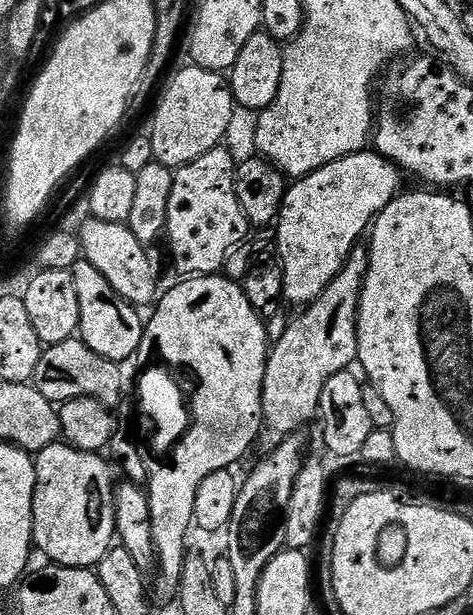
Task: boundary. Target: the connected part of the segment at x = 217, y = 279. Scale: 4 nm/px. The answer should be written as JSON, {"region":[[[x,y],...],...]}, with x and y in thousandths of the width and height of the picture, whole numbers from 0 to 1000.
{"region":[[[474,446],[421,447],[391,450],[357,475],[342,478],[321,501],[323,514],[313,514],[307,540],[313,551],[332,551],[349,584],[366,584],[366,590],[391,590],[391,597],[408,597],[416,603],[416,616],[425,616],[423,641],[416,642],[416,688],[408,688],[408,701],[400,701],[400,714],[374,727],[374,740],[366,740],[366,753],[357,759],[332,759],[315,766],[311,803],[319,828],[319,860],[323,862],[323,893],[332,935],[332,967],[340,974],[376,972],[383,933],[395,907],[391,875],[400,870],[400,855],[410,855],[412,802],[421,802],[421,789],[446,776],[446,769],[482,766],[501,753],[552,712],[556,683],[552,678],[552,647],[556,646],[556,613],[560,590],[569,584],[573,553],[560,538],[562,520],[522,489],[516,465],[507,459],[478,454]]]}

